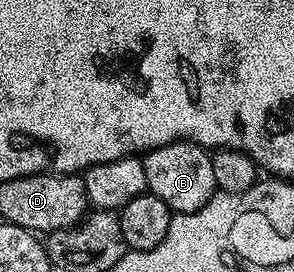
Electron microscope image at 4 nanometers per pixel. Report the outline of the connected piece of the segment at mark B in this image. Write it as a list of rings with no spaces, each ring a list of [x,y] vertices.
[[[172,141],[170,145],[164,145],[158,149],[151,149],[144,154],[145,170],[147,171],[147,190],[154,193],[174,214],[190,213],[199,211],[199,207],[206,205],[218,192],[215,183],[215,173],[211,168],[211,153],[204,145],[199,145],[195,141]]]

